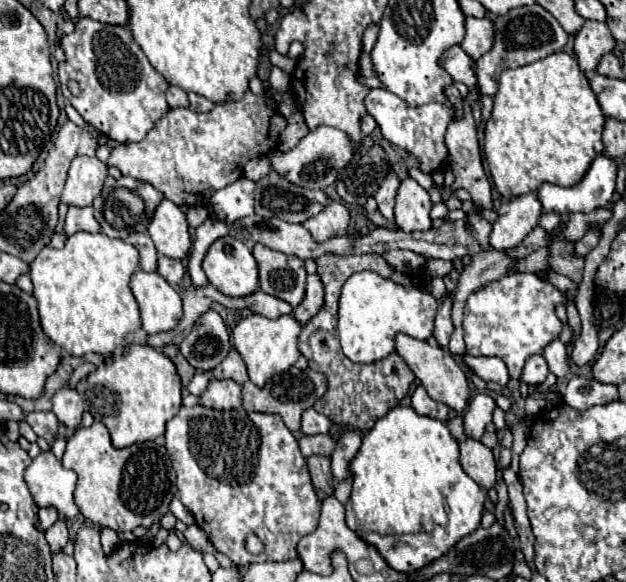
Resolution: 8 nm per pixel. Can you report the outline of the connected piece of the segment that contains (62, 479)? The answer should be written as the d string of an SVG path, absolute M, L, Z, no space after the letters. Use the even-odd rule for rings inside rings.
M41 452L25 472L31 496L39 508L55 508L61 518L71 520L79 514L73 502L73 490L77 476L63 468L53 452Z

